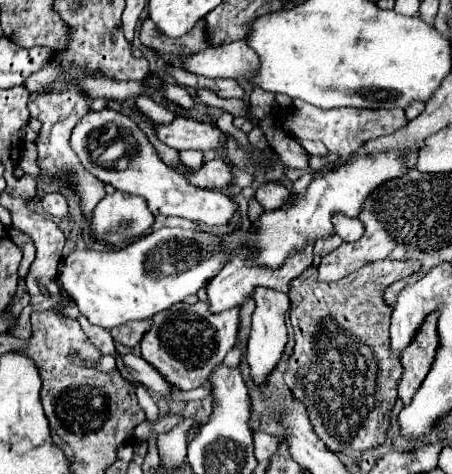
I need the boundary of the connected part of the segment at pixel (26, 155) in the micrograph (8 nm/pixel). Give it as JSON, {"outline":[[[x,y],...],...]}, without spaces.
{"outline":[[[27,142],[25,144],[23,156],[19,160],[19,168],[25,174],[29,174],[29,176],[37,176],[39,174],[39,168],[37,168],[37,146],[35,146],[35,142]]]}

